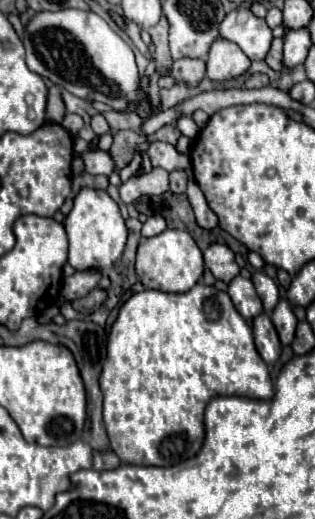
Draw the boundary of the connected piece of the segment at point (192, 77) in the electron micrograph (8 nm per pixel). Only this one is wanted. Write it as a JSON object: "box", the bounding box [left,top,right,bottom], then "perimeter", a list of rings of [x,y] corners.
{"box":[158,58,206,86],"perimeter":[[[180,58],[174,62],[172,76],[160,78],[158,86],[174,86],[176,82],[186,82],[186,84],[198,84],[206,74],[206,62],[200,58]]]}

